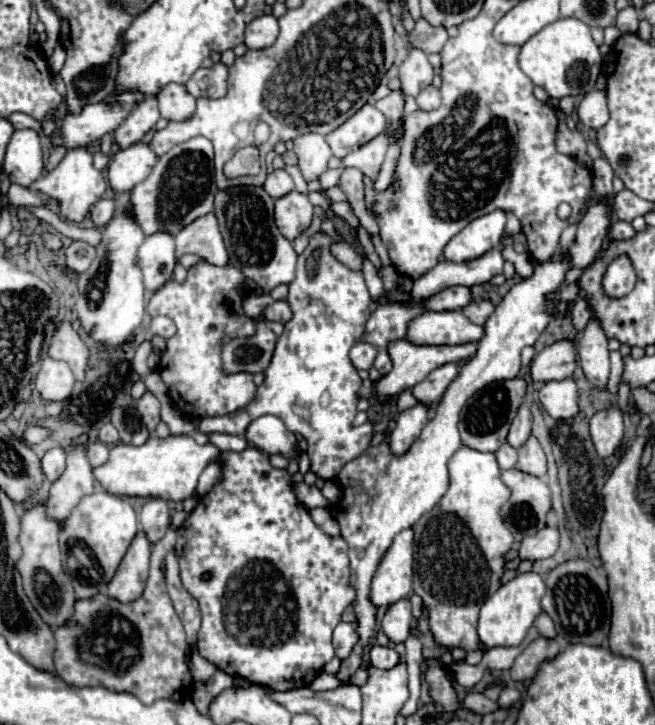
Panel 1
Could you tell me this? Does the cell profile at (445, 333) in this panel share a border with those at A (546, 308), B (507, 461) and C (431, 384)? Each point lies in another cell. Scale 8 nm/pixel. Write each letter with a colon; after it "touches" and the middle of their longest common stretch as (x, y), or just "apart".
A: touches (482, 335)
B: apart
C: apart

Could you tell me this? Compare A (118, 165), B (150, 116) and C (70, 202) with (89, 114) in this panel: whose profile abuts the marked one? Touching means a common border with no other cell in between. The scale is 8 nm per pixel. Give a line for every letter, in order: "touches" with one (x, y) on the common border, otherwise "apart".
A: apart
B: touches (127, 116)
C: touches (79, 146)

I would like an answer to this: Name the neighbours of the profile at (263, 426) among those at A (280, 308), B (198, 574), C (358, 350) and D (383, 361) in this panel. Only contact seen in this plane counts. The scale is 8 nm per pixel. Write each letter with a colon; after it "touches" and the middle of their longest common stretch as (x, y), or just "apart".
A: apart
B: touches (259, 448)
C: apart
D: apart

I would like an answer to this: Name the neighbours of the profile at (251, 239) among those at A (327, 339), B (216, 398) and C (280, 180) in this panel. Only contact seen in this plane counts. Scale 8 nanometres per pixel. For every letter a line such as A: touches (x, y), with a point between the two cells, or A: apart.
A: touches (295, 269)
B: touches (238, 268)
C: touches (268, 193)

